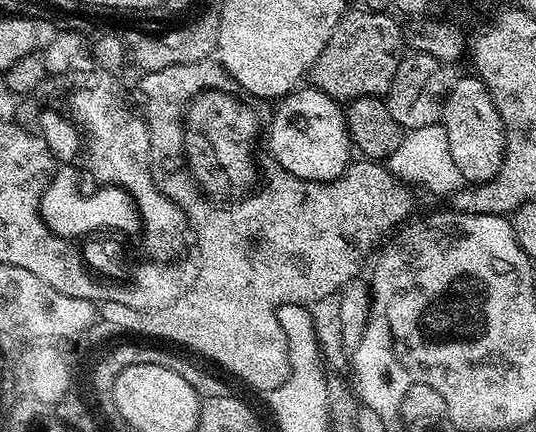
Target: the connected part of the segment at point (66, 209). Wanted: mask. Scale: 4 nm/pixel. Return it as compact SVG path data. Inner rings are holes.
M59 165L41 196L41 218L54 234L69 240L77 240L100 228L137 235L142 229L142 216L135 206L135 200L125 190L114 185L96 190L90 195L84 194L80 190L77 170L72 166Z

